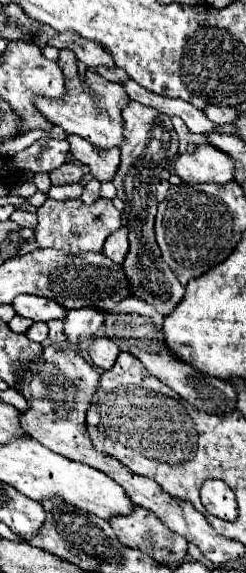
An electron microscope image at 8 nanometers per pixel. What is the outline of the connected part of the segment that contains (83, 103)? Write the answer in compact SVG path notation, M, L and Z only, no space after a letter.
M63 49L59 55L59 67L65 73L67 95L61 99L35 99L35 107L43 115L47 115L47 119L51 119L55 125L63 127L67 133L87 139L95 147L103 147L103 149L119 147L125 141L125 135L123 135L125 123L121 119L121 103L127 103L127 95L123 85L103 79L93 69L87 69L85 79L81 81L77 73L77 57L73 51L67 51L67 49Z

